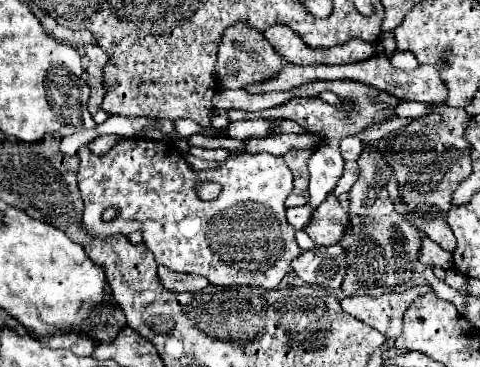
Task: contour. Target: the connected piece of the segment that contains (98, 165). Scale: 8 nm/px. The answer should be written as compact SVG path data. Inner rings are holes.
M146 137L124 139L104 155L94 155L88 147L82 147L78 157L78 187L84 201L82 225L90 237L104 239L118 233L130 235L132 229L140 231L144 243L156 255L158 265L178 273L204 276L212 285L254 287L254 283L258 283L258 287L278 287L278 283L292 283L292 279L298 279L294 271L290 271L290 263L302 251L295 240L295 229L284 215L284 201L292 193L292 171L282 157L274 157L270 153L244 153L228 157L220 169L190 171L190 165L180 155L176 145ZM200 181L214 181L222 185L220 195L212 201L202 201L196 195L196 183ZM106 207L120 209L120 215L110 223L100 219Z

